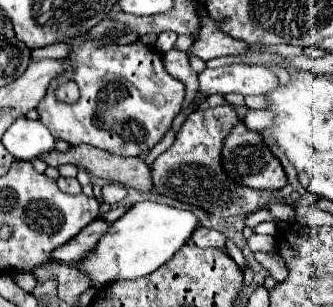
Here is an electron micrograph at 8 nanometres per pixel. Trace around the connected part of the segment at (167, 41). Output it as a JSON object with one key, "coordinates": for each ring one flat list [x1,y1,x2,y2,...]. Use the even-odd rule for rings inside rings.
{"coordinates":[[161,32,159,38,157,38,157,52,165,54,167,50,171,50,171,46,175,44,175,40,177,40,175,32]]}

